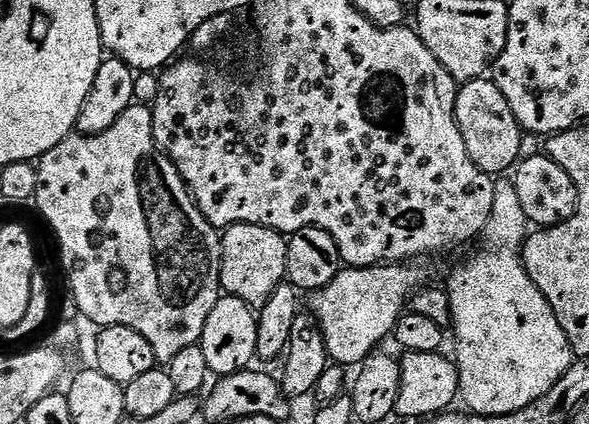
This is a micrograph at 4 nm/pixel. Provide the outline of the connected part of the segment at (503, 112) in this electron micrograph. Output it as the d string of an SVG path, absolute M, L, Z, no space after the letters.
M489 77L467 82L459 89L454 115L460 136L464 136L464 148L468 148L468 156L472 156L476 168L491 176L502 176L515 169L516 163L522 158L520 144L524 131L516 116L512 116L512 108L508 108L504 92L500 92Z

